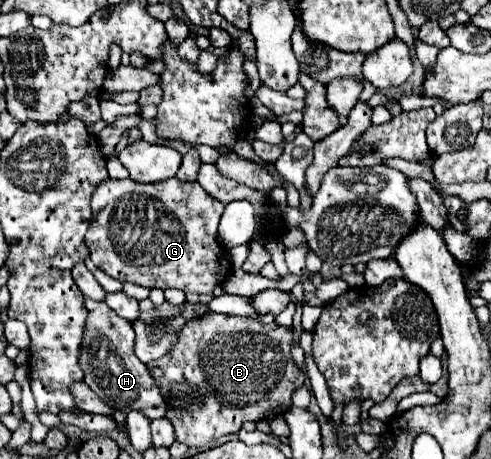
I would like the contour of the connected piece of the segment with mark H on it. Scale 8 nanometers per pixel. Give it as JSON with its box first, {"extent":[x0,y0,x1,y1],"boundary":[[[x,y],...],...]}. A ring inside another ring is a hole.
{"extent":[78,296,166,418],"boundary":[[[84,296],[84,308],[88,310],[88,318],[78,358],[80,368],[84,372],[84,382],[114,410],[120,412],[140,410],[148,418],[164,418],[166,416],[164,396],[160,394],[160,388],[154,382],[152,374],[148,372],[146,364],[142,364],[132,350],[134,346],[132,324],[120,318],[116,312],[112,312],[106,302],[96,302]]]}

